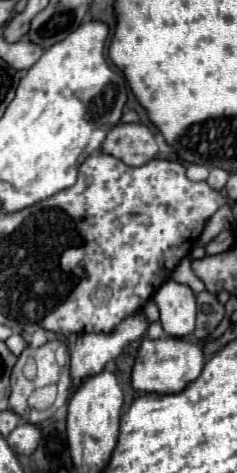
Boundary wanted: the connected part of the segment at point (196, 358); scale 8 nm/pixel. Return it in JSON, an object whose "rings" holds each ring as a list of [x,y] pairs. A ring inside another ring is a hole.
{"rings":[[[163,336],[157,340],[145,338],[133,366],[133,388],[141,392],[159,392],[159,394],[181,392],[191,380],[195,380],[201,374],[205,362],[207,358],[203,348],[193,342],[173,336]]]}

